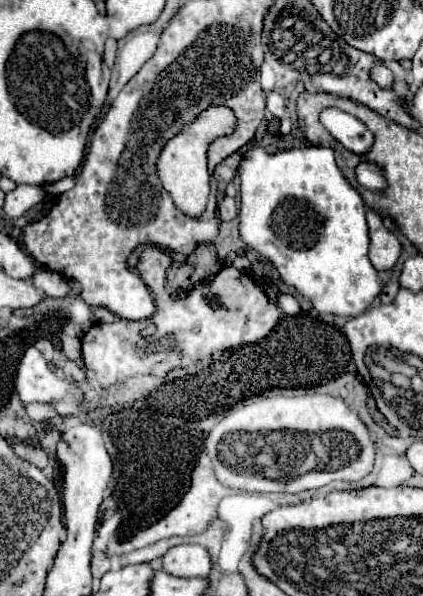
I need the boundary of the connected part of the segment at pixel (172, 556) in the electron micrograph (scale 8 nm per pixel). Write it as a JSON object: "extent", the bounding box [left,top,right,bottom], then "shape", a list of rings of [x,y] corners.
{"extent":[161,544,213,578],"shape":[[[201,544],[175,546],[161,560],[163,560],[163,572],[183,578],[193,578],[193,576],[207,578],[213,568],[211,554]]]}

